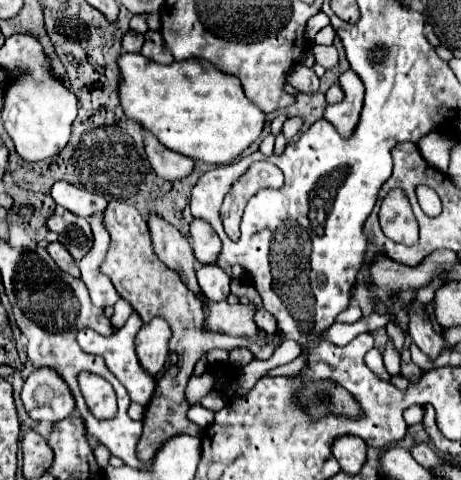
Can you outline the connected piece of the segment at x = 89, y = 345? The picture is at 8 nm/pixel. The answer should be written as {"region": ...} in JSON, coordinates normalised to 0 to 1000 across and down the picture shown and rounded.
{"region":[[[286,650],[286,658],[278,663],[278,671],[273,671],[260,688],[252,688],[239,704],[221,704],[217,696],[200,692],[195,683],[178,683],[178,688],[169,692],[165,708],[169,708],[169,717],[174,717],[174,725],[178,725],[182,733],[226,742],[234,767],[239,767],[243,779],[269,800],[269,808],[278,813],[278,821],[282,821],[282,829],[286,829],[291,838],[321,842],[321,833],[330,829],[330,817],[334,817],[334,808],[338,808],[338,783],[330,783],[325,775],[312,775],[312,767],[304,767],[299,742],[295,742],[295,733],[291,733],[291,704],[295,704],[304,679],[308,679],[304,658],[299,658],[295,650]]]}

